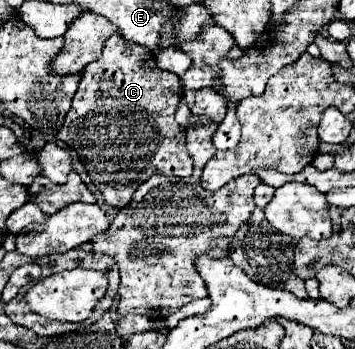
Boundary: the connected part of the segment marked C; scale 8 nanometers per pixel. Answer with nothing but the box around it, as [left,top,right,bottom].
[56,33,192,209]

